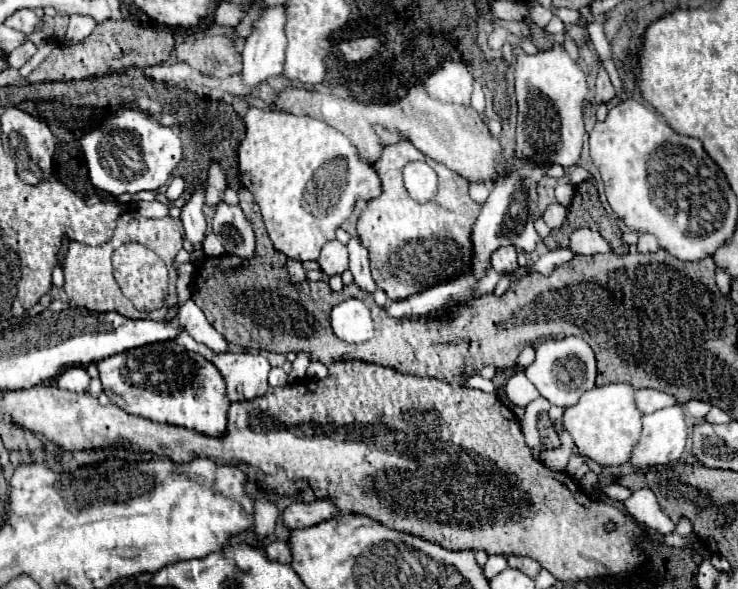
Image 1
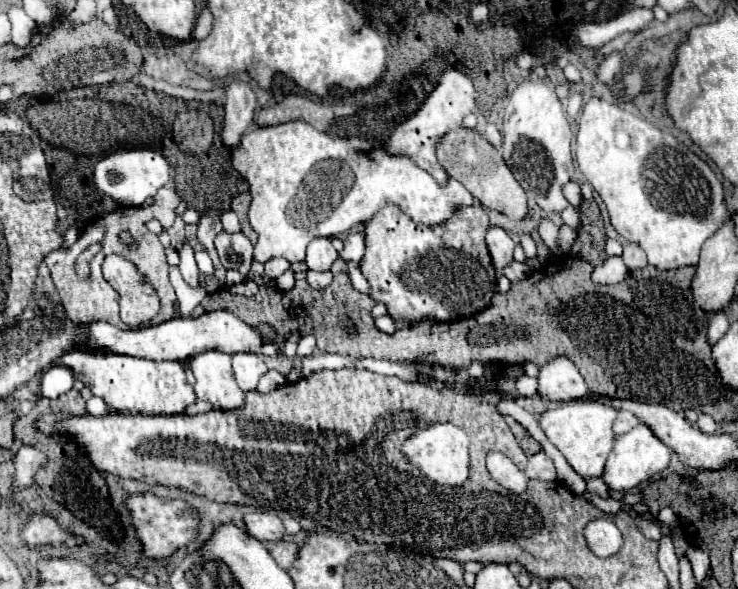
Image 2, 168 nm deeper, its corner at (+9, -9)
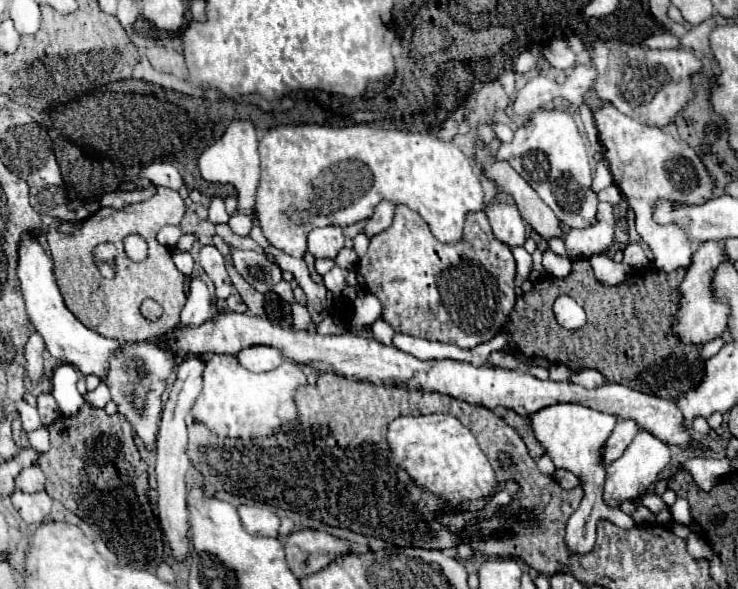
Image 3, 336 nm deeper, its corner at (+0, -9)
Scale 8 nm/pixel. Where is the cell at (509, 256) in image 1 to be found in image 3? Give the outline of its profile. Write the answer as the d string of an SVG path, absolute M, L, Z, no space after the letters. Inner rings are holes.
M497 193L495 205L485 207L485 213L489 217L489 223L493 227L495 237L513 247L521 247L525 243L525 221L521 219L513 199L505 193Z

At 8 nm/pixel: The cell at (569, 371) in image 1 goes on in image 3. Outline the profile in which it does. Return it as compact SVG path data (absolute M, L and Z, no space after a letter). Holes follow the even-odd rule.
M581 369L577 373L571 373L571 381L583 387L599 387L605 383L605 377L595 369Z

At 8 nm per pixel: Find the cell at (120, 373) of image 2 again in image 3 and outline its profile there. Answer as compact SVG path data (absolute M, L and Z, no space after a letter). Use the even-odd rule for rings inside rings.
M23 235L23 241L21 241L21 247L19 247L17 277L19 277L19 283L21 283L19 289L21 289L25 305L27 305L29 321L35 327L35 331L43 337L47 351L55 359L77 367L83 375L97 375L101 381L105 381L113 353L123 349L125 345L115 341L115 339L107 339L107 337L91 331L67 309L63 295L57 287L57 281L55 281L51 257L47 257L45 251L41 249L41 245L35 239L31 239L29 235Z

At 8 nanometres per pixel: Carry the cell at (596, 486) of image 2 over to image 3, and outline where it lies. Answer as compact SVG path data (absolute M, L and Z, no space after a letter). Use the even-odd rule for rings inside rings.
M643 493L643 495L639 495L637 499L631 499L631 501L637 503L637 505L645 505L651 513L659 513L659 511L665 507L665 503L663 503L661 497L657 497L657 495L649 495L649 493Z

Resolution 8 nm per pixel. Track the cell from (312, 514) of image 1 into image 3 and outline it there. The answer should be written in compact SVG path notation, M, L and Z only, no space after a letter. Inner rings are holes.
M241 505L239 509L239 517L243 527L247 529L247 533L251 535L263 535L263 537L277 537L279 533L279 517L273 511L267 511L263 507L255 507L255 505Z

